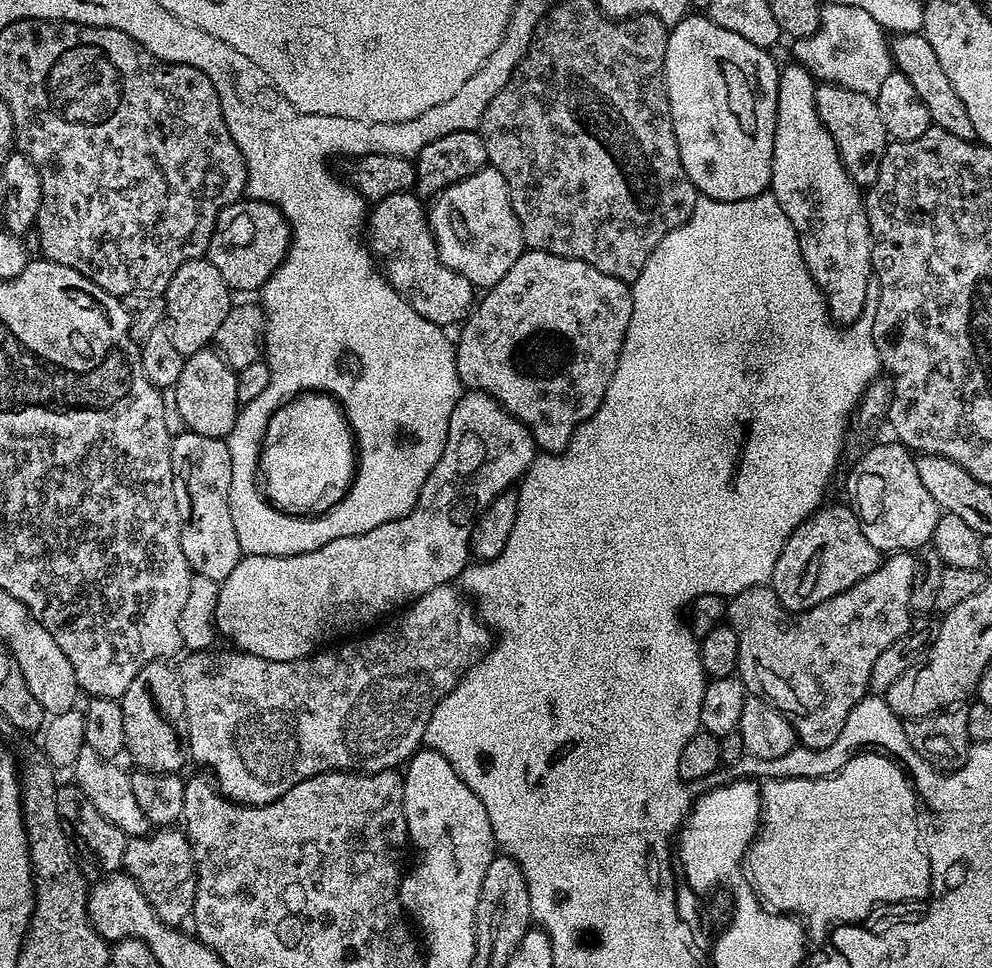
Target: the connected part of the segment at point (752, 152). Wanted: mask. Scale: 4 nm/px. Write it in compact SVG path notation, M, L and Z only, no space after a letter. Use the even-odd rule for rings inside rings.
M689 14L683 20L671 25L664 59L664 85L668 87L670 114L674 122L674 134L678 142L678 154L682 158L682 166L701 197L710 200L745 200L755 196L763 196L769 191L772 182L772 159L774 158L774 130L776 129L776 107L778 106L778 86L781 69L772 61L773 53L766 48L754 46L754 42L746 42L731 30L722 30L714 21L704 14Z

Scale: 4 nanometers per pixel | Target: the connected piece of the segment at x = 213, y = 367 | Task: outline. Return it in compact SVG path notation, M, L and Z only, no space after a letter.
M211 347L186 357L182 374L178 374L174 395L176 412L184 423L181 425L194 434L206 434L206 438L227 438L236 421L236 414L242 407L238 402L236 372L220 357L219 352Z

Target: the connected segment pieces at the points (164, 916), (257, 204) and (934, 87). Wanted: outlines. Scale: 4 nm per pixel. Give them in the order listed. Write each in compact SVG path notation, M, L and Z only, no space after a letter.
M164 826L159 830L149 831L143 836L134 836L129 839L126 846L126 854L122 865L123 871L128 873L130 878L138 884L142 894L146 896L146 902L154 910L163 924L173 926L183 925L183 920L187 921L192 915L194 898L196 897L196 863L192 860L192 851L188 845L188 837L183 831L172 826Z
M241 198L235 204L226 206L218 214L218 222L214 226L214 234L210 238L210 246L206 259L222 274L229 289L240 292L252 292L263 289L265 282L272 277L274 270L278 270L281 262L288 257L288 245L292 243L292 230L288 227L288 220L272 204L251 198Z
M906 32L897 35L890 45L895 71L906 74L906 78L914 85L914 90L918 90L918 98L926 102L926 110L930 110L933 125L942 130L950 130L950 134L958 134L958 138L963 140L975 141L976 131L974 122L970 122L970 113L962 98L958 98L954 91L950 78L946 78L946 70L942 70L928 39L920 32Z

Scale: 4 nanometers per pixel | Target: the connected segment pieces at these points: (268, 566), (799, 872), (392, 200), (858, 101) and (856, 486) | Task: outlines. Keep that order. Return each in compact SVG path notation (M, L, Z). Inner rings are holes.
M465 391L460 401L454 406L454 414L450 414L450 422L446 430L446 442L440 455L440 460L430 470L426 482L420 487L418 502L405 516L399 516L397 520L385 520L382 526L374 526L374 530L366 530L366 534L357 536L336 536L326 546L322 546L313 552L298 554L297 556L244 556L234 570L225 580L219 581L220 593L218 594L218 606L216 607L216 623L214 625L217 633L228 640L233 640L235 647L241 652L249 652L251 656L266 658L270 662L290 662L300 660L304 656L311 656L321 646L335 641L337 638L347 637L355 628L384 616L387 612L395 613L418 599L422 594L434 590L443 584L452 584L463 573L470 563L470 541L472 538L472 524L477 516L494 502L502 493L509 491L528 471L532 461L536 459L538 449L530 430L518 418L514 418L493 396L487 396L485 392Z
M864 750L859 754L851 756L843 763L843 768L839 772L833 772L829 776L823 776L820 779L812 779L810 777L794 777L792 779L765 779L760 789L760 803L762 805L762 815L760 817L760 826L756 834L755 840L752 842L750 849L750 857L752 861L749 862L747 871L757 880L758 890L762 898L767 898L769 901L775 901L785 904L785 910L791 914L797 921L804 920L804 928L808 931L807 939L816 942L819 936L827 937L833 928L838 928L842 924L855 924L864 919L873 908L882 904L898 904L901 902L920 902L925 899L932 891L932 861L928 859L928 854L925 845L920 844L920 820L916 817L916 804L918 808L918 797L912 787L911 779L901 765L897 764L890 756L883 755L875 750Z
M415 191L403 192L375 201L373 208L366 216L366 244L392 289L422 318L441 326L459 325L474 307L474 286L442 262L428 224L425 201Z
M825 83L817 87L816 109L820 120L838 146L844 169L852 175L856 184L870 186L878 178L880 163L890 143L886 126L882 126L882 114L878 114L875 99L855 90L841 88L838 84Z
M899 442L892 444L876 444L864 452L864 457L852 468L848 476L848 492L852 495L850 507L855 512L862 526L862 534L882 554L893 552L912 552L920 550L931 541L934 526L938 526L938 518L942 514L940 507L930 498L930 490L922 486L922 478L918 478L916 456Z

